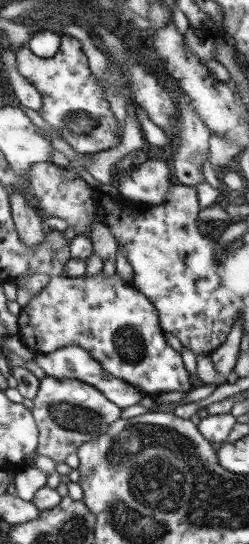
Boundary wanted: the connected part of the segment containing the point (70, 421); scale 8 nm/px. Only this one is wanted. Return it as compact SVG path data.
M44 376L39 380L36 395L29 409L37 427L35 452L55 463L75 453L87 441L94 440L106 431L112 421L120 418L120 408L106 399L98 389L77 379Z

